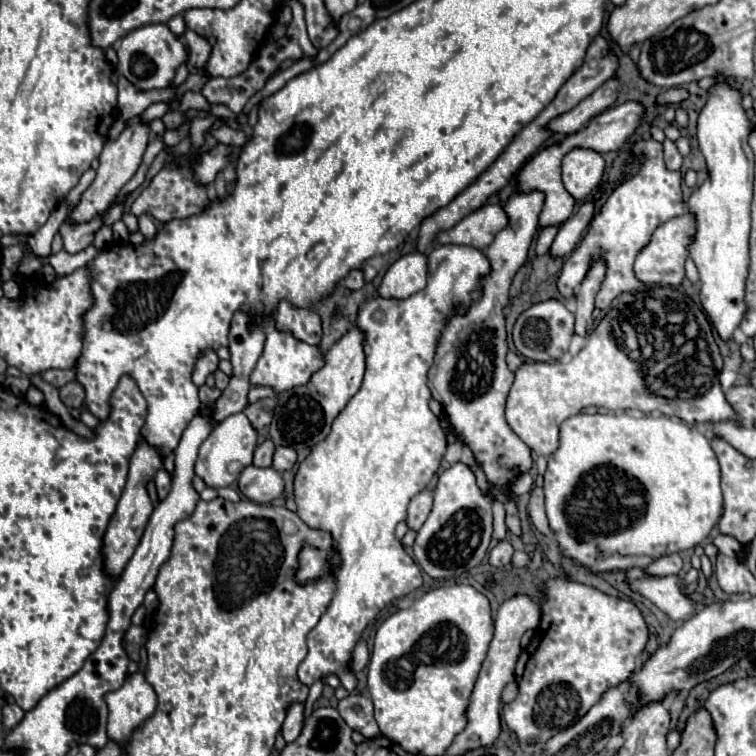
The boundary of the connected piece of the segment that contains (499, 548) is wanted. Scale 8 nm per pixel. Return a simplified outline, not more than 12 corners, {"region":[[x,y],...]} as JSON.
{"region":[[506,539],[490,549],[490,565],[508,565],[514,553]]}

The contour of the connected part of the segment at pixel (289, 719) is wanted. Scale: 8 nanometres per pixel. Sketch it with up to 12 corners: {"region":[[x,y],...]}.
{"region":[[304,703],[288,707],[282,725],[286,743],[300,735],[304,723]]}

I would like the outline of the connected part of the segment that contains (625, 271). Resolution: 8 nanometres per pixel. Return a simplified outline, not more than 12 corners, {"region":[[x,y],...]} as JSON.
{"region":[[640,141],[640,171],[620,183],[562,267],[572,295],[602,257],[598,309],[642,289],[634,259],[686,213],[682,175],[662,143]]}

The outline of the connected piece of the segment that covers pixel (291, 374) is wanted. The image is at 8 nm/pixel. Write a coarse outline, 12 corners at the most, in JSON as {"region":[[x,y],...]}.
{"region":[[270,327],[252,385],[282,393],[324,365],[318,345]]}

